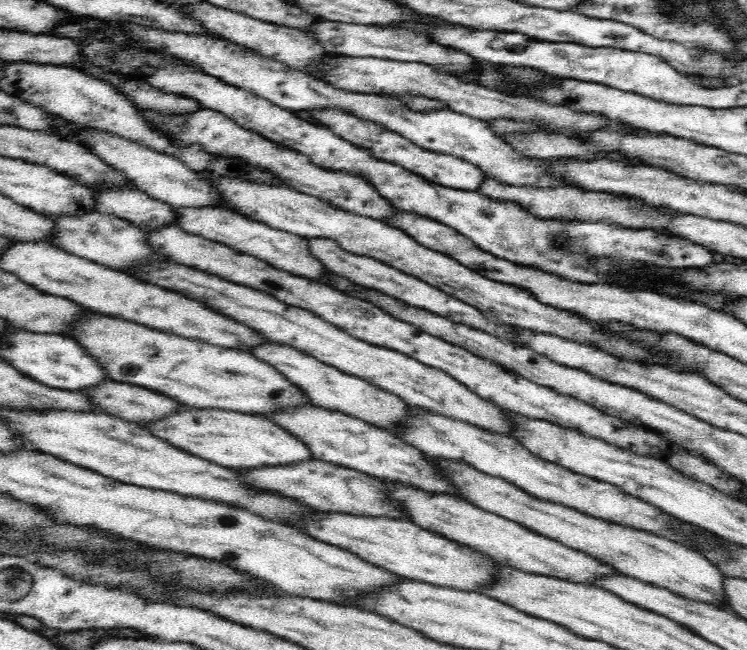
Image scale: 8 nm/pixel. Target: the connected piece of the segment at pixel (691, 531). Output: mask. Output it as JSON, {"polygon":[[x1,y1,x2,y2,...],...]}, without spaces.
{"polygon":[[410,407,410,416,406,418,404,426,398,430,392,430,392,433,428,457,440,459,440,461,464,462,482,474,500,478,502,481,516,486,536,500,568,507,588,515,590,518,655,534,672,542,678,542,688,549,693,548,695,551,696,545,694,544,698,542,700,530,711,546,724,548,728,544,728,541,724,541,722,537,692,523,685,523,676,519,660,508,625,493,618,486,600,482,594,478,567,470,553,462,544,461,531,454,530,450,516,439,508,438,503,434,492,434,487,430,480,430,475,426,464,424,463,421,444,418,439,414,430,414,415,407]]}

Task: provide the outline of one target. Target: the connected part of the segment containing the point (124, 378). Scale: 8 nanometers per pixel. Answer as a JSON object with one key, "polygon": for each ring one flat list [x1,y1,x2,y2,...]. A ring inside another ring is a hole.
{"polygon":[[96,314,78,328,78,340,102,366,108,368,116,382,128,382,168,394,192,408,268,417,274,412,288,412,313,404,300,387,252,353,222,350]]}

